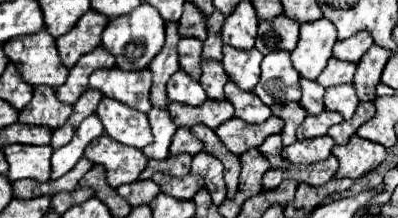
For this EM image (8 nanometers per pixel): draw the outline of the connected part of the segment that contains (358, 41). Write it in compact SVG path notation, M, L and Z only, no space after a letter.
M359 32L359 34L355 34L355 36L347 38L347 40L335 42L333 58L357 64L361 60L361 56L371 48L371 44L373 44L371 36L367 32Z

